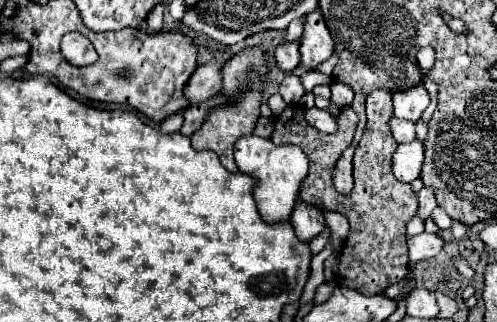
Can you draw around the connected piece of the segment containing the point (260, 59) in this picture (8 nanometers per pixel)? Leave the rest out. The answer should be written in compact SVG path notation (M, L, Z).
M251 48L251 50L245 50L245 52L237 54L235 58L231 58L223 66L223 90L221 92L231 96L233 102L211 110L211 114L207 116L207 122L191 136L191 144L193 144L195 150L215 152L219 156L221 164L233 174L237 172L237 166L235 166L235 160L233 160L233 146L241 136L253 134L255 122L259 120L261 86L263 86L263 76L267 72L265 58L267 56L259 48Z

